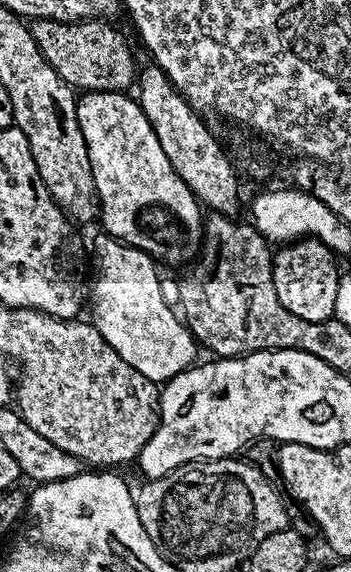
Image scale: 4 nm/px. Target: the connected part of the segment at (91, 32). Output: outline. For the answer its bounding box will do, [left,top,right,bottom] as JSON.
[30,19,138,93]

